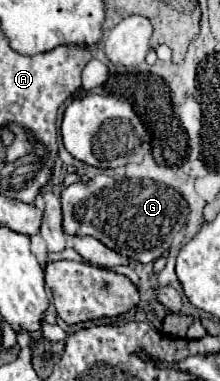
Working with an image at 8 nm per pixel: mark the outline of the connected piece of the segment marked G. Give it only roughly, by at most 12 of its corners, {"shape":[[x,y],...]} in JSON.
{"shape":[[95,175],[65,187],[65,235],[141,263],[165,255],[181,195]]}

